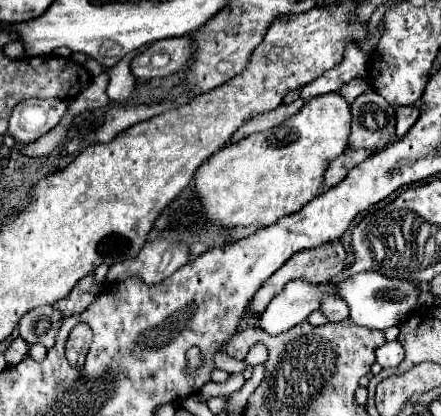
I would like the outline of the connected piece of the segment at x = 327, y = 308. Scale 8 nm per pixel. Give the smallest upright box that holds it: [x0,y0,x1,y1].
[321,296,349,322]

